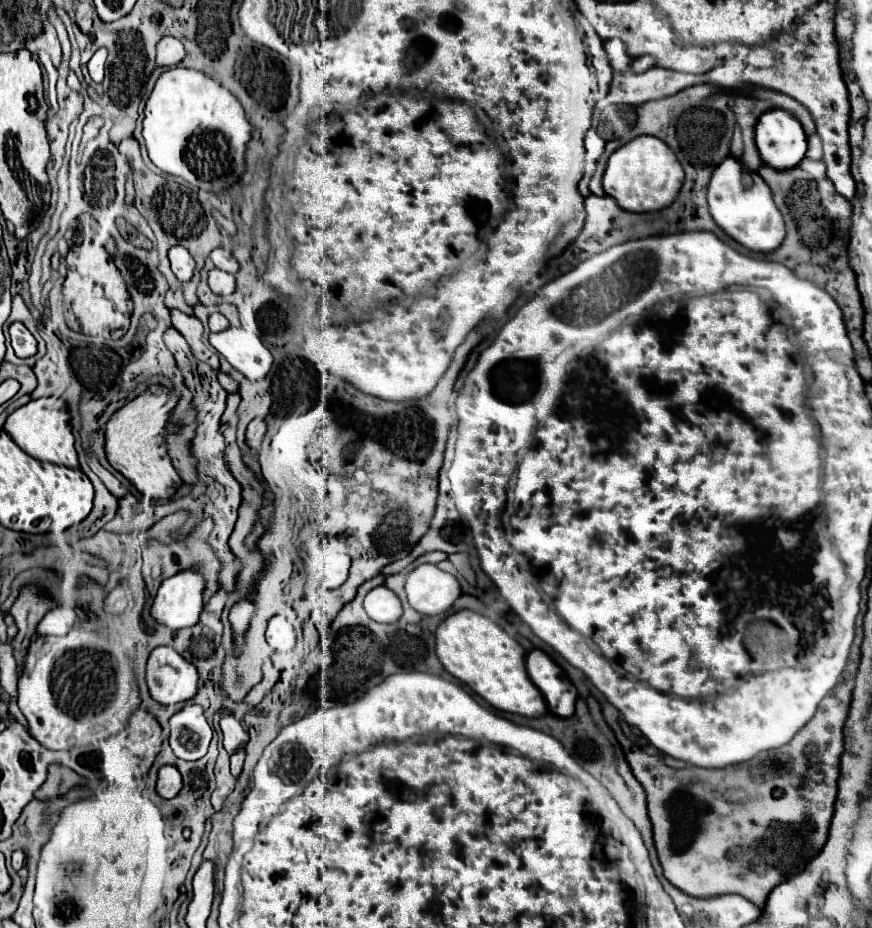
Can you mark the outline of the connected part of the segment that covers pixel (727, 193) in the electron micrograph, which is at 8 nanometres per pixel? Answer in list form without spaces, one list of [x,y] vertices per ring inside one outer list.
[[[726,157],[712,175],[712,181],[708,185],[708,205],[710,205],[710,215],[714,217],[716,225],[724,229],[728,237],[738,241],[742,247],[750,251],[760,251],[760,253],[770,253],[774,251],[786,237],[784,229],[784,219],[778,213],[768,185],[762,181],[760,175],[752,173],[754,185],[750,189],[742,187],[742,173],[744,165],[734,159]]]

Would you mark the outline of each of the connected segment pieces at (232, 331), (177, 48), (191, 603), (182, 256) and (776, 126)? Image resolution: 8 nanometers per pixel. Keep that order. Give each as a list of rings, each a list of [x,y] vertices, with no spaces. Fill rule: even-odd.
[[[228,327],[220,333],[210,333],[210,345],[250,381],[264,379],[270,371],[270,351],[256,335],[240,327]]]
[[[162,37],[156,45],[156,65],[174,67],[184,59],[184,47],[174,37]]]
[[[192,571],[166,579],[152,603],[152,619],[170,629],[182,629],[196,623],[202,611],[202,589],[204,579]]]
[[[174,247],[168,251],[168,261],[172,273],[178,277],[178,281],[190,281],[192,271],[194,271],[194,259],[184,247]]]
[[[766,111],[756,123],[756,147],[764,165],[776,171],[794,169],[806,155],[802,125],[786,111]]]

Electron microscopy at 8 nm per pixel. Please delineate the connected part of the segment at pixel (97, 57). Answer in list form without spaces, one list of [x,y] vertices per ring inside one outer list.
[[[98,49],[92,55],[92,59],[88,61],[88,73],[90,73],[94,83],[102,83],[102,79],[104,79],[104,61],[106,61],[106,55],[108,55],[106,49]]]

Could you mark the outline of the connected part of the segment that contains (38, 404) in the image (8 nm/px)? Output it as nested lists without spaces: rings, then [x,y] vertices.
[[[42,397],[42,399],[30,401],[28,405],[16,409],[6,419],[4,429],[6,429],[6,433],[10,433],[10,437],[16,441],[16,445],[20,449],[24,449],[30,457],[40,459],[40,461],[48,461],[48,463],[56,463],[56,465],[74,467],[74,469],[78,467],[70,417],[68,417],[66,403],[62,399],[58,399],[58,397]]]

